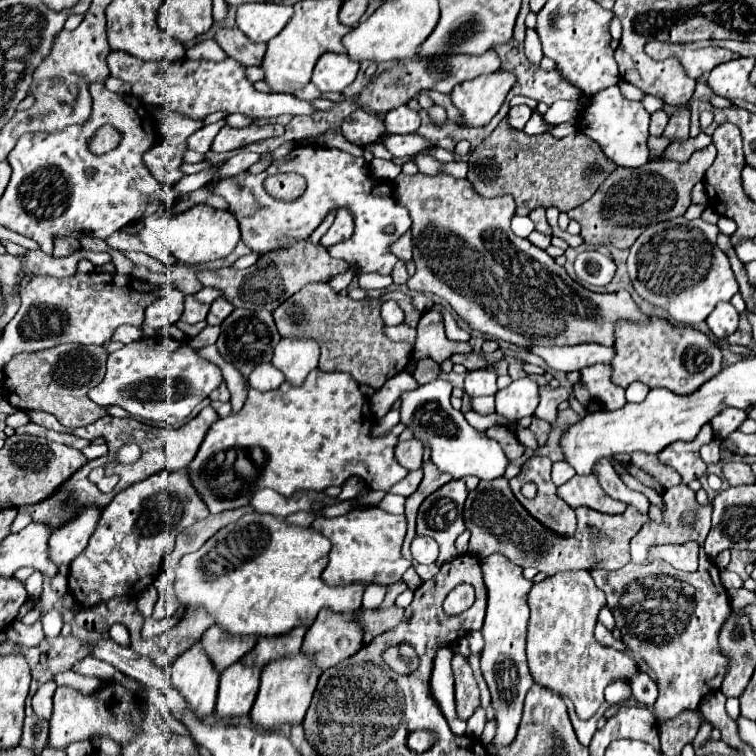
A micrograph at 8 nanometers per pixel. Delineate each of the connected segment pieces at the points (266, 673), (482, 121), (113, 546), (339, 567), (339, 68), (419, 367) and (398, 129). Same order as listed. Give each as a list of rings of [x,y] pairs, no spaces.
[[[301,653],[269,663],[261,673],[261,687],[253,703],[253,709],[249,713],[251,721],[263,729],[279,729],[281,725],[293,725],[303,721],[303,715],[311,703],[319,675],[321,669],[317,669]]]
[[[507,71],[463,81],[451,91],[451,101],[463,117],[463,127],[485,127],[499,111],[515,77]]]
[[[161,471],[123,489],[101,511],[101,519],[89,545],[69,567],[69,593],[75,603],[87,609],[115,597],[129,597],[133,587],[149,587],[153,579],[159,577],[163,557],[173,551],[177,533],[207,515],[209,511],[205,509],[205,503],[183,471],[173,473],[173,479],[167,471]]]
[[[359,507],[333,519],[317,517],[311,527],[331,541],[329,565],[321,573],[321,579],[331,587],[349,583],[391,585],[401,581],[401,575],[411,567],[411,561],[401,555],[401,543],[407,529],[405,515],[393,515],[381,507]]]
[[[325,53],[315,65],[311,81],[321,93],[343,91],[347,85],[353,83],[357,71],[359,71],[359,63],[349,61],[347,55]]]
[[[426,358],[420,360],[416,364],[416,370],[413,376],[418,385],[424,385],[425,383],[430,382],[435,374],[439,374],[440,372],[440,366],[433,360]]]
[[[403,105],[403,107],[397,107],[385,115],[385,125],[387,125],[387,133],[407,135],[407,133],[417,131],[417,127],[421,125],[421,119],[419,119],[417,111]]]

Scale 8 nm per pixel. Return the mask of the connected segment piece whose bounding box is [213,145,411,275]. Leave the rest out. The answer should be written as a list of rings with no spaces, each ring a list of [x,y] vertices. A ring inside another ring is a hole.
[[[315,145],[295,147],[287,157],[271,163],[259,175],[239,173],[231,179],[217,179],[213,187],[215,193],[219,193],[229,201],[231,213],[241,223],[241,239],[255,253],[265,253],[269,249],[285,245],[287,241],[307,239],[331,209],[349,207],[355,219],[355,233],[351,239],[329,247],[329,255],[339,257],[349,265],[357,267],[359,275],[363,273],[391,275],[399,259],[389,251],[389,245],[411,227],[411,217],[407,209],[393,199],[393,183],[385,179],[377,179],[369,171],[365,159],[353,157],[341,149],[315,147]],[[287,171],[295,171],[307,179],[305,193],[293,201],[275,199],[263,187],[263,181],[269,175],[287,173]],[[389,225],[393,225],[395,229],[393,233],[385,231]]]

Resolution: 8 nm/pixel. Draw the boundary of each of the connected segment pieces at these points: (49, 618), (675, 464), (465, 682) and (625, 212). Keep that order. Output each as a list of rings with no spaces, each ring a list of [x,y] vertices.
[[[49,611],[41,617],[41,623],[43,623],[43,631],[45,631],[45,637],[57,637],[61,627],[63,627],[63,619],[61,619],[61,613],[59,611]]]
[[[707,423],[699,431],[695,441],[689,441],[689,443],[671,443],[661,453],[657,453],[657,457],[659,457],[661,463],[677,469],[679,475],[681,475],[681,483],[687,485],[691,481],[699,479],[707,471],[707,465],[699,457],[699,449],[705,443],[711,443],[711,441],[713,441],[713,427]]]
[[[463,655],[453,657],[453,673],[455,673],[455,701],[457,701],[457,715],[467,721],[473,711],[479,707],[479,687],[475,683],[471,665]]]
[[[709,145],[695,151],[683,165],[675,161],[649,161],[641,167],[617,167],[589,201],[569,211],[569,217],[579,221],[585,243],[629,249],[637,235],[641,235],[645,227],[651,227],[651,221],[669,221],[687,211],[691,205],[693,185],[703,179],[713,161],[715,147]]]

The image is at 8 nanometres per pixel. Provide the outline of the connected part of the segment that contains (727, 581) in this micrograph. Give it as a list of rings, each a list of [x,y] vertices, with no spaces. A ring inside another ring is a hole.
[[[721,571],[721,583],[725,589],[741,589],[743,587],[743,579],[731,571]]]

